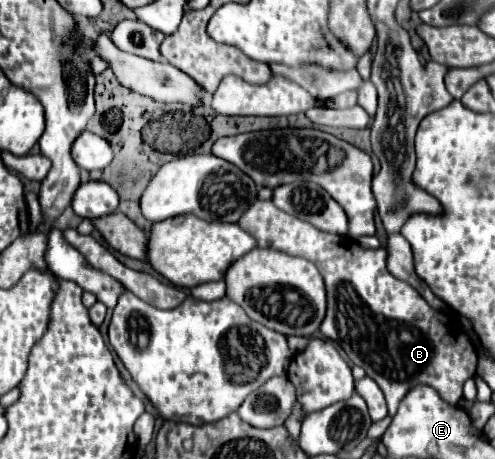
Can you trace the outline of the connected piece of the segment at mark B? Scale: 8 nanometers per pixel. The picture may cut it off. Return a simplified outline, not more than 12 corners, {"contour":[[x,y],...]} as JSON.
{"contour":[[256,200],[260,248],[316,264],[320,332],[380,386],[458,404],[476,374],[464,330],[366,250]]}

